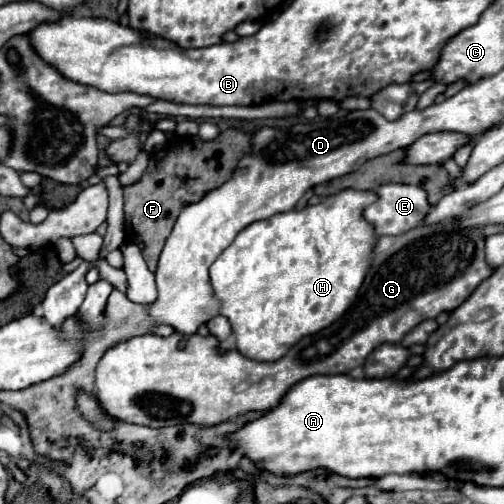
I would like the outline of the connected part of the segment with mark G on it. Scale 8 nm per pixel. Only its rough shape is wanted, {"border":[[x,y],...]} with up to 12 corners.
{"border":[[481,225],[375,253],[349,311],[275,363],[211,333],[99,361],[99,405],[145,427],[269,411],[301,379],[457,309],[495,271]]}

